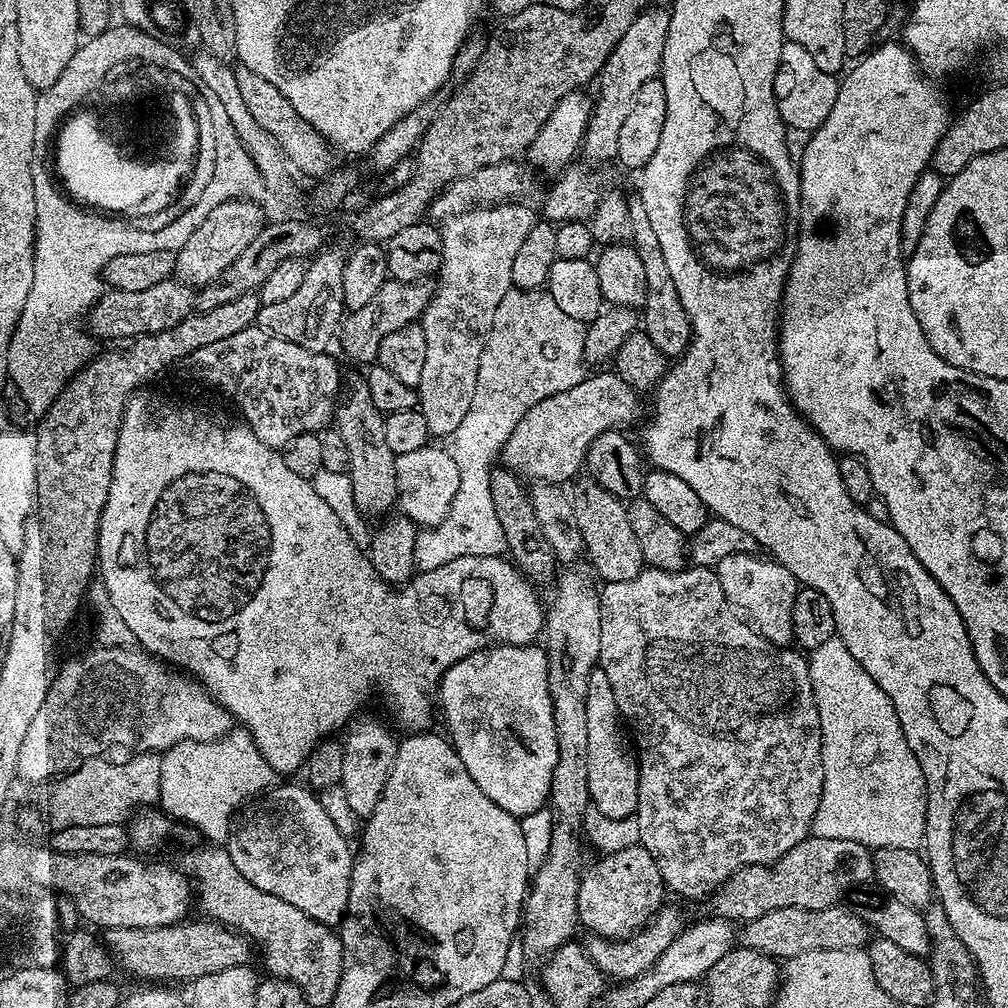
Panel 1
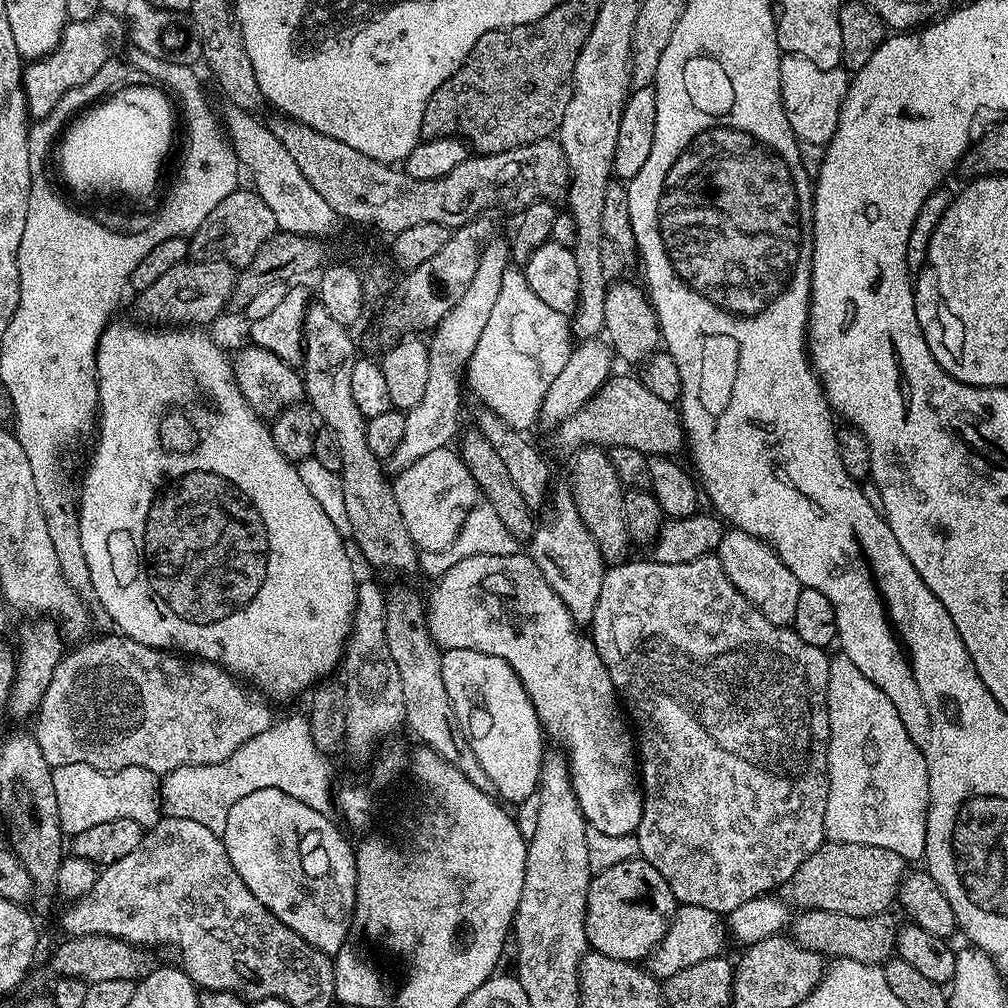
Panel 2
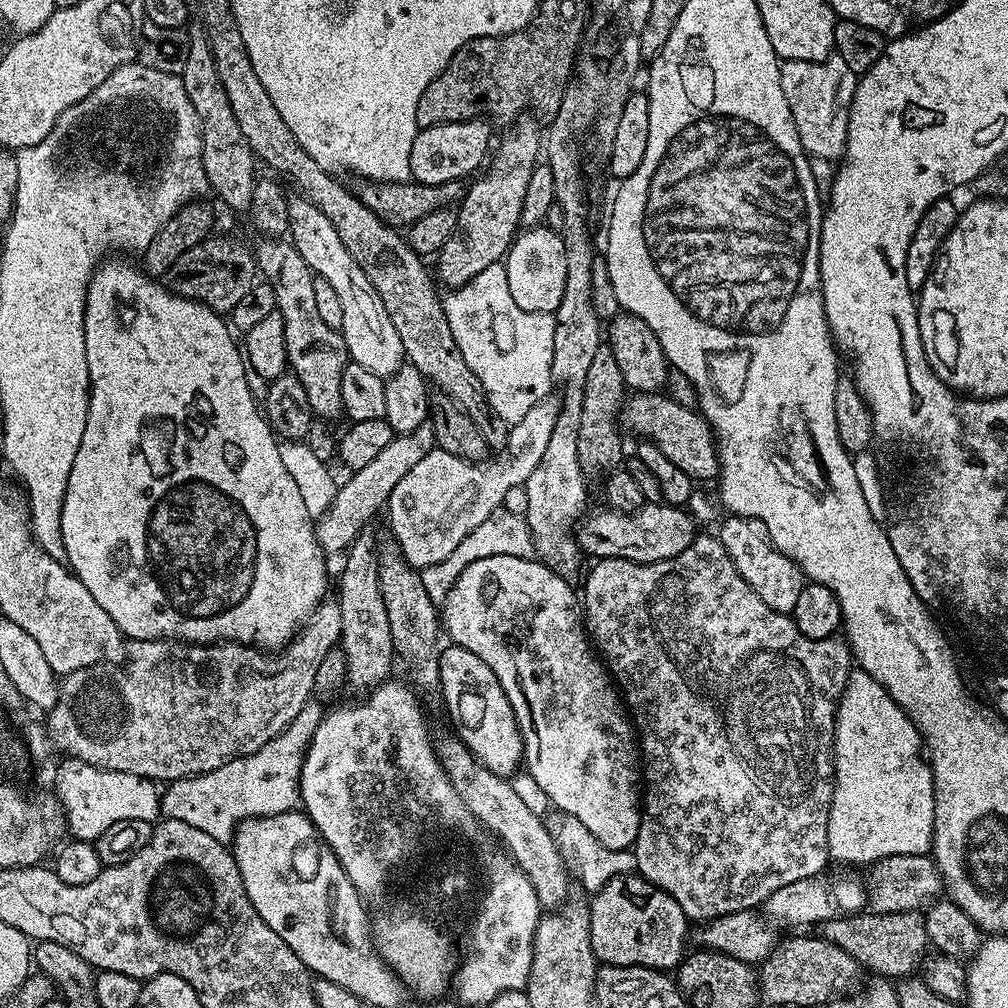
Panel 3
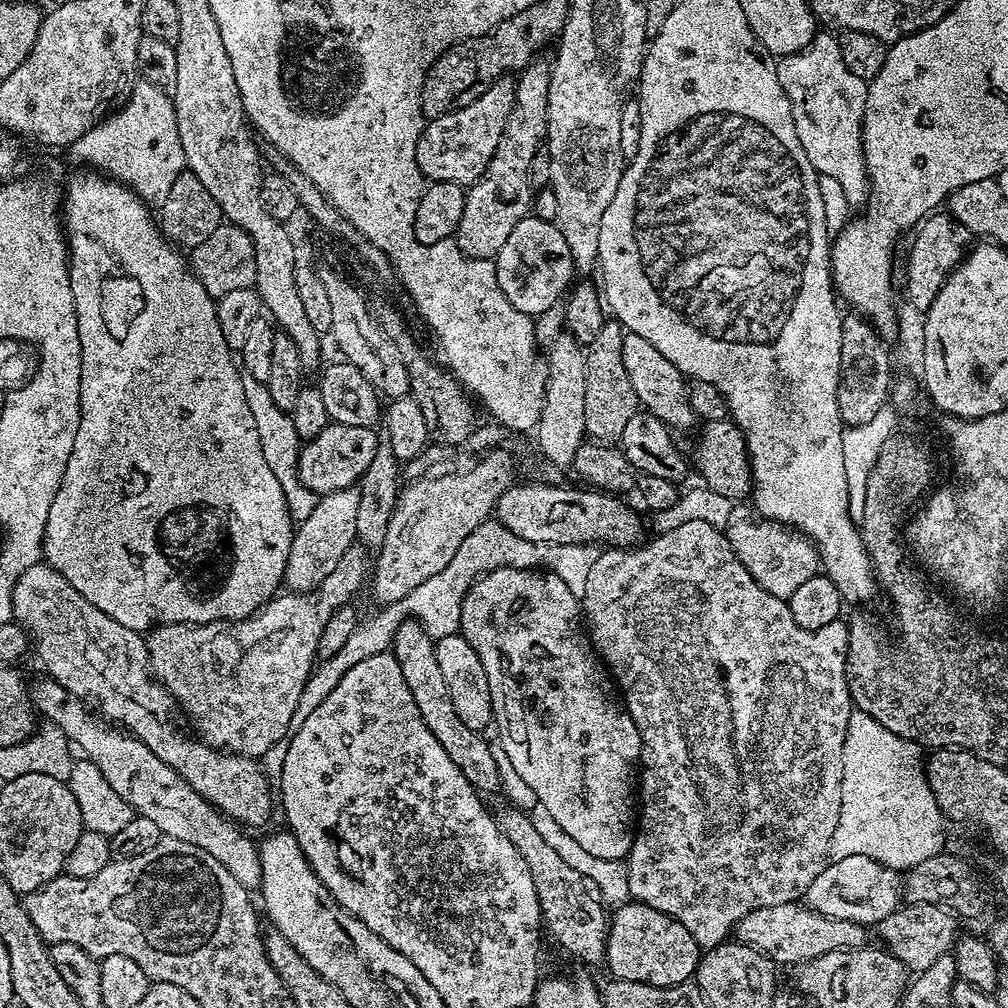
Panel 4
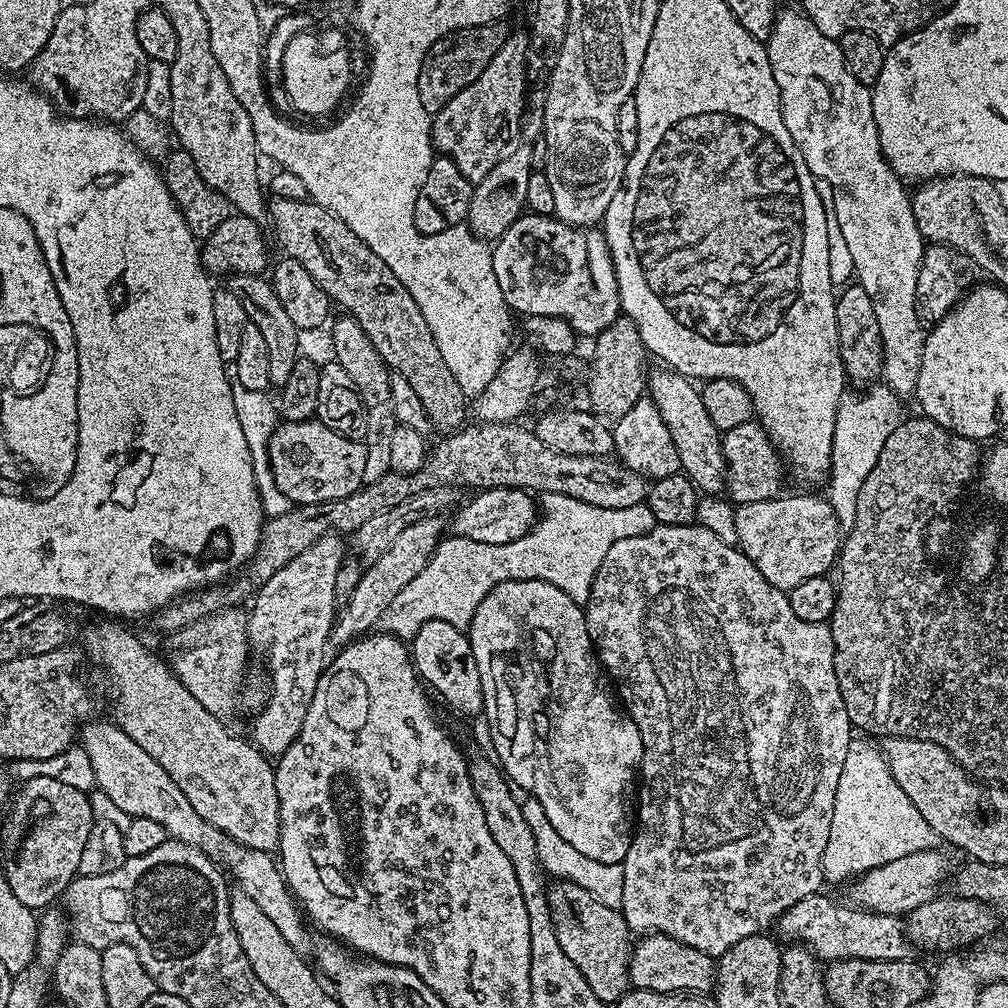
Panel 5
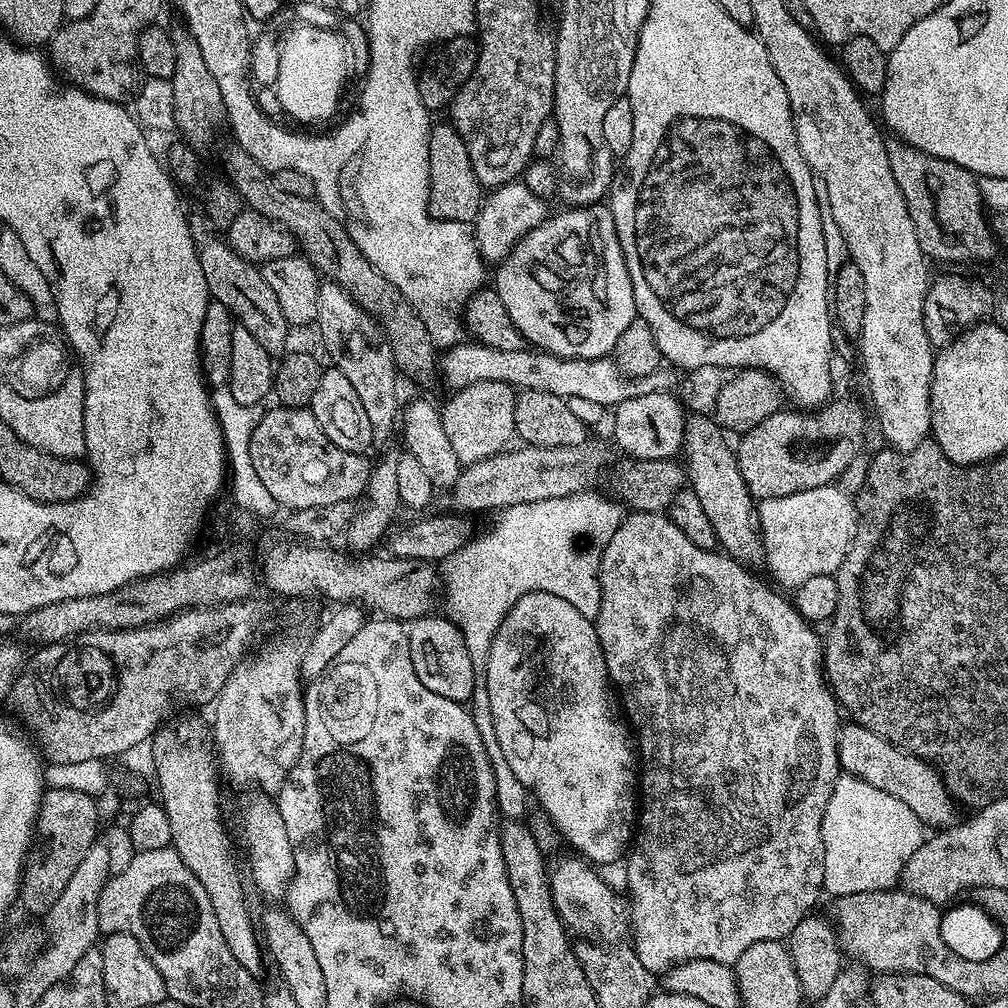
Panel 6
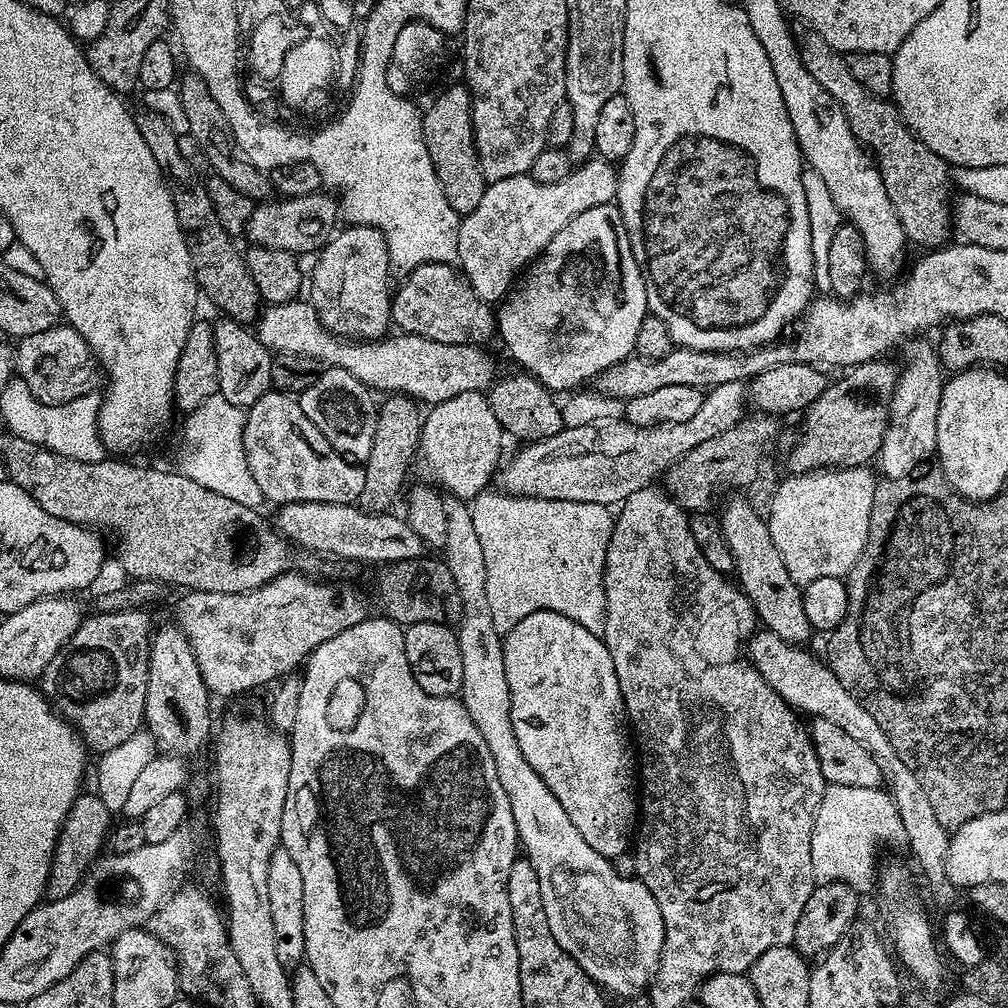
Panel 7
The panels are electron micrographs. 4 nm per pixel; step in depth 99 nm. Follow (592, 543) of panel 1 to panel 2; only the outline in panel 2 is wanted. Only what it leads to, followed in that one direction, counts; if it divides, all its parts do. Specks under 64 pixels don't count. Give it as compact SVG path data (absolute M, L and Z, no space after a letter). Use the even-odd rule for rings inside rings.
M589 446L581 448L575 453L572 460L572 482L570 489L574 506L585 523L586 530L593 536L601 551L601 558L609 565L621 563L629 559L630 541L628 527L626 526L626 514L622 510L625 485L620 483L618 472L614 470L614 462L611 455L603 447Z

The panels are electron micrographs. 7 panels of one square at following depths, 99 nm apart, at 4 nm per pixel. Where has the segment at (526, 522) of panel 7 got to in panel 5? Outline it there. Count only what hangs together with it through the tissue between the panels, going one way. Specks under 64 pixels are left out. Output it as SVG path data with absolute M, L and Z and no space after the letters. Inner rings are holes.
M569 496L559 497L558 504L560 508L556 508L553 512L548 512L539 517L532 528L522 538L518 538L514 542L506 542L505 544L487 544L486 542L470 542L470 538L462 538L461 536L449 535L447 538L441 539L439 546L434 550L432 557L426 562L426 566L422 570L422 574L418 574L418 578L414 578L414 582L409 582L403 590L396 595L394 602L390 602L390 606L386 606L386 614L382 614L378 628L381 633L389 636L396 636L399 640L410 642L417 634L418 630L422 630L422 626L431 620L438 622L450 622L450 626L467 630L470 622L474 618L474 610L478 610L478 602L482 602L482 598L486 598L486 594L490 594L490 590L494 590L494 586L498 586L507 580L541 580L542 582L550 582L554 586L558 586L566 594L570 594L570 598L574 598L574 602L578 605L587 605L590 598L590 590L594 578L598 574L598 566L602 566L602 558L606 558L606 553L610 550L610 546L614 546L614 542L618 542L622 538L630 538L638 534L646 534L651 528L656 527L656 519L654 514L650 514L647 503L635 504L634 506L622 506L618 510L610 510L602 506L590 506L586 502L578 502L578 498L570 498Z

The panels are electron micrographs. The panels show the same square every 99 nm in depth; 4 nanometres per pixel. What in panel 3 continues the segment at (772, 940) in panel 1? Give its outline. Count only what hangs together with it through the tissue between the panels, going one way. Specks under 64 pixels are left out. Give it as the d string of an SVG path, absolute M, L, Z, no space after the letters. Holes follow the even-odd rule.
M863 911L855 916L839 916L819 925L819 935L834 942L834 946L846 950L857 960L863 969L877 972L880 978L908 978L912 972L921 967L922 961L929 951L924 916L920 912L895 912L894 914L878 914Z

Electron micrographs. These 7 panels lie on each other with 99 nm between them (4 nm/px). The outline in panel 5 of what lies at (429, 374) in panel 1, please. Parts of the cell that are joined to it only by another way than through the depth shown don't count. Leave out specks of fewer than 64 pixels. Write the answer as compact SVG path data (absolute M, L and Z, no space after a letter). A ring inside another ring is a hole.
M336 534L318 538L314 546L298 554L298 558L290 558L290 562L286 562L278 574L273 574L250 604L248 642L253 649L265 648L268 651L268 676L272 679L268 705L257 714L250 740L257 750L269 758L278 758L292 745L294 738L298 738L298 730L302 730L302 722L306 722L306 710L310 710L310 702L314 702L314 690L318 690L320 675L326 667L324 651L330 648L332 624L338 611L334 602L334 582L338 579L338 566L342 566L346 559L344 544L340 540L343 539Z

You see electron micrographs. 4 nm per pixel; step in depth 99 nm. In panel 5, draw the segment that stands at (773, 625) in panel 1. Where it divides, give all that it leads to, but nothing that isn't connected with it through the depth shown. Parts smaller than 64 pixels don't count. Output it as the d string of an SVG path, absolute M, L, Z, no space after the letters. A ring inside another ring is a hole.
M781 494L775 500L750 502L741 504L736 508L734 526L738 534L738 547L741 552L758 566L758 571L770 586L781 588L783 592L791 592L794 586L806 582L806 578L818 578L833 571L840 555L842 533L839 528L838 518L831 502L823 495L820 496L787 496Z

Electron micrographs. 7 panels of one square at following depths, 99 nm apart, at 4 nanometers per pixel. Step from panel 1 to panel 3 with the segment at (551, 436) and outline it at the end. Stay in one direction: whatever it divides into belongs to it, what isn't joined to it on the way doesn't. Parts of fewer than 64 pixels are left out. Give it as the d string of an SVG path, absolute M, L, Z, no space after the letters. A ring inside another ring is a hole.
M638 392L625 399L619 421L625 433L633 432L641 441L656 444L693 482L715 481L719 477L720 449L716 446L716 433L696 408L682 406L660 392Z

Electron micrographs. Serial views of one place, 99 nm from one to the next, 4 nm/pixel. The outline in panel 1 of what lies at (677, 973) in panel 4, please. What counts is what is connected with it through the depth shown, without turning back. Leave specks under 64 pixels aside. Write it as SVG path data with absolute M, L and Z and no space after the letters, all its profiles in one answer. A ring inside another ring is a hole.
M639 844L626 850L606 852L597 864L583 869L578 886L577 921L589 928L592 936L622 940L644 927L659 913L665 903L666 885L658 870L658 862Z

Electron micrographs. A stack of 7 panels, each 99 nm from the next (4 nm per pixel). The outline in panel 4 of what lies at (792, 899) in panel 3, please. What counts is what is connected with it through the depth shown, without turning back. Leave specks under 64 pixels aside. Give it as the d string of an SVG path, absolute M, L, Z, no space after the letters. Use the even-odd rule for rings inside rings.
M850 854L850 858L833 859L825 864L822 874L818 874L818 878L814 878L814 882L810 882L810 886L804 891L802 900L807 907L814 909L818 914L826 914L826 918L838 918L855 924L875 926L894 909L901 907L902 876L897 869L887 868L885 864L874 858L866 858L866 854Z

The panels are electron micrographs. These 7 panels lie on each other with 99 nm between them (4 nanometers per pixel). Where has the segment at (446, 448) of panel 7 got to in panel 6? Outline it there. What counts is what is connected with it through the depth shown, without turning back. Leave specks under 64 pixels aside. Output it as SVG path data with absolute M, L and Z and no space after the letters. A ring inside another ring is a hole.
M474 382L471 386L457 389L452 398L443 405L441 416L446 436L450 439L451 446L458 456L461 465L467 466L485 460L487 457L496 456L503 451L515 435L514 406L516 405L517 391L508 383L504 382Z

